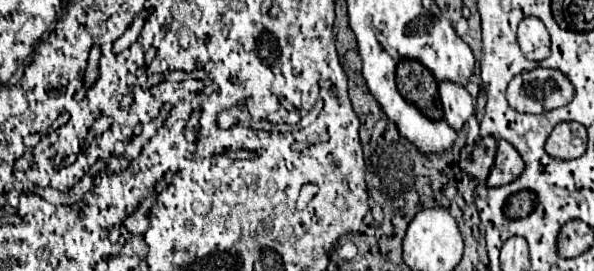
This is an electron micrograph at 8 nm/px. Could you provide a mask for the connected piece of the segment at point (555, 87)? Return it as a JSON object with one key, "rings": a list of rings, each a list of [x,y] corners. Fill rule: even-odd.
{"rings":[[[537,67],[529,73],[515,75],[507,87],[507,101],[519,113],[545,113],[557,107],[567,105],[573,99],[573,85],[569,79],[557,69],[543,69]]]}

